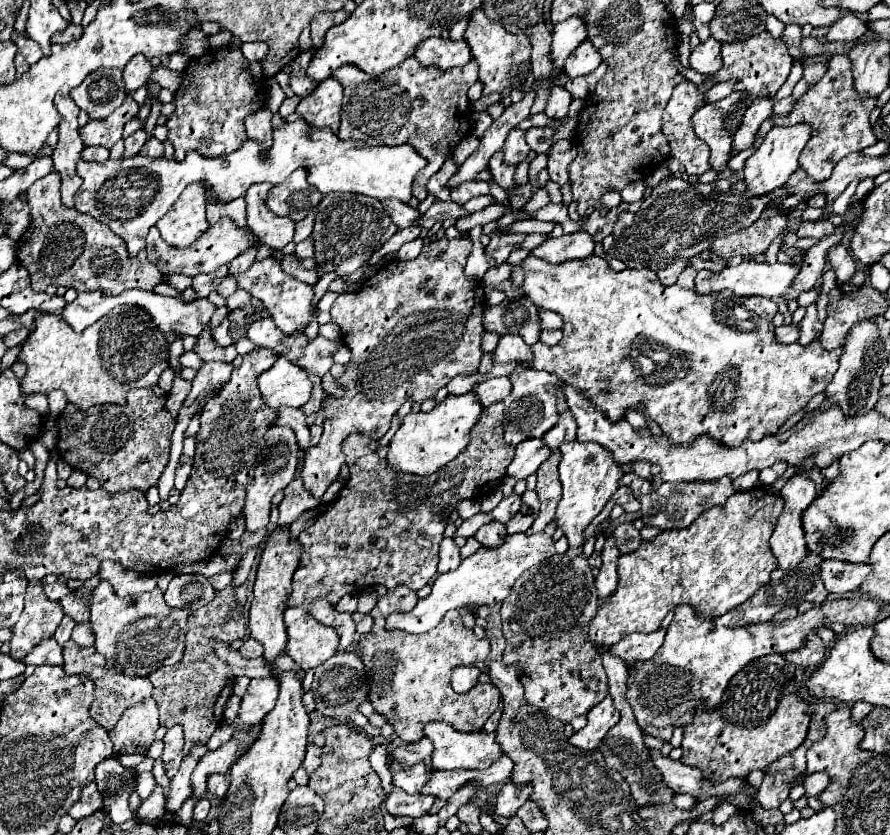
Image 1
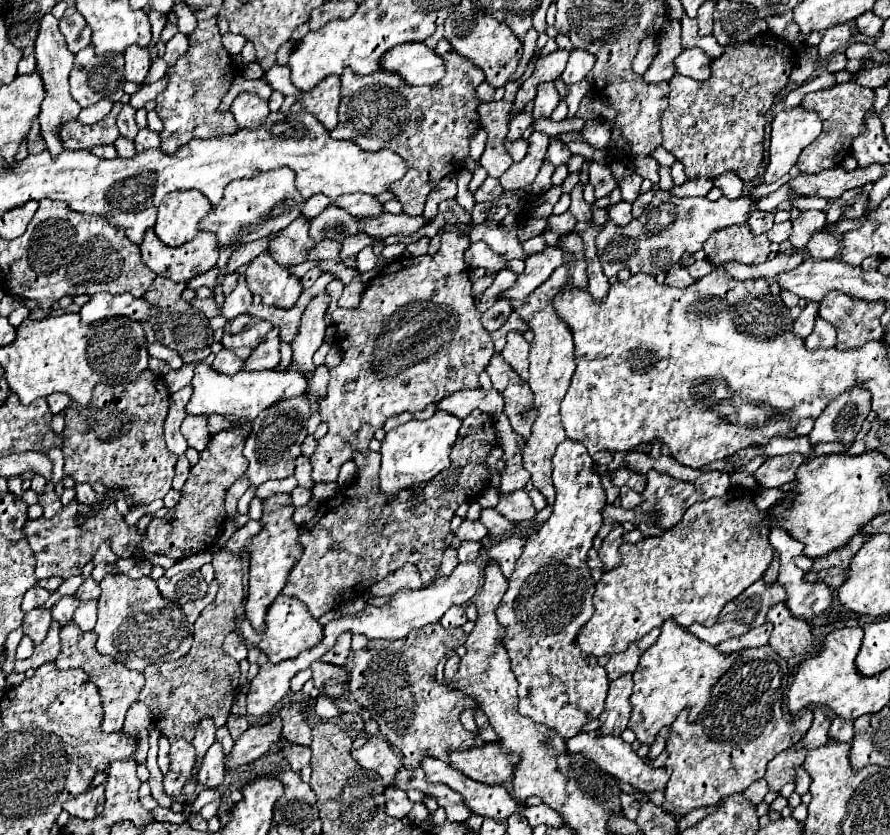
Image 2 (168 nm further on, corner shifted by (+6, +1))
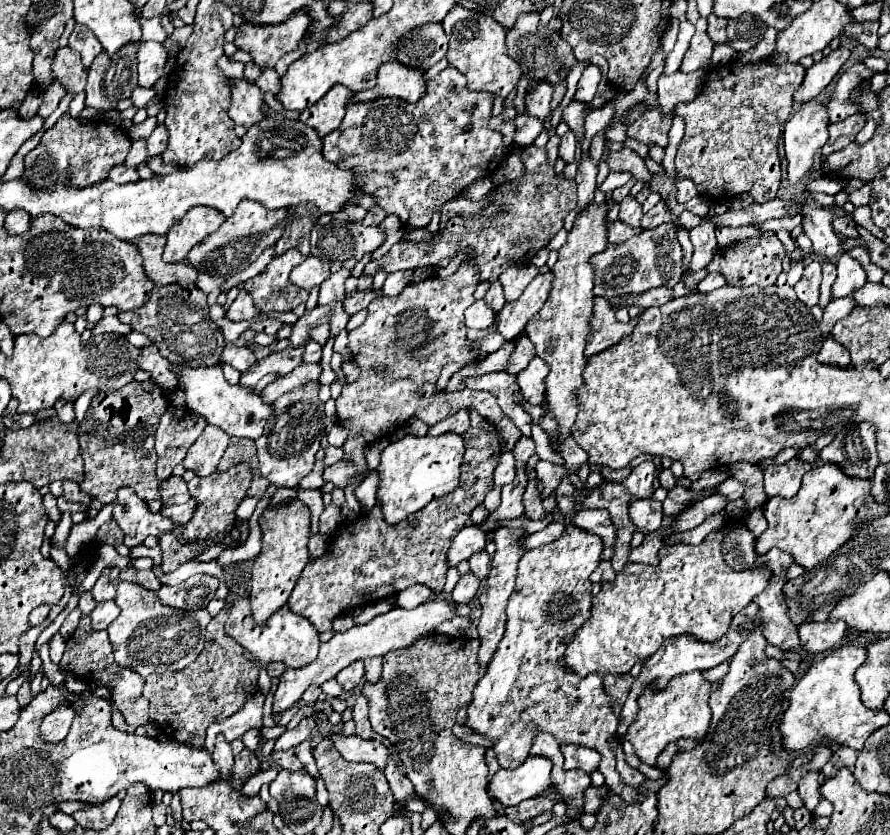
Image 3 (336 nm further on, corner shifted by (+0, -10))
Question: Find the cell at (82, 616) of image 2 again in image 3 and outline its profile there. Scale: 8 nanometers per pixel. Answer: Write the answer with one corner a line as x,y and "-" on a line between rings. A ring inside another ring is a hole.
107,601
107,603
99,603
93,611
91,611
91,629
101,631
107,629
107,625
119,615
119,607
115,605
115,601

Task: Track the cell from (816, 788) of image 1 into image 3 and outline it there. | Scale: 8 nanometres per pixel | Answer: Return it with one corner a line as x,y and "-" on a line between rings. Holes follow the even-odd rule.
807,773
799,781
799,789
797,789
797,793
801,795
801,799
803,799
803,803
805,803
805,807
809,811
813,811
817,807
819,799
821,799
821,795
819,795
819,779
817,777
819,777
819,773

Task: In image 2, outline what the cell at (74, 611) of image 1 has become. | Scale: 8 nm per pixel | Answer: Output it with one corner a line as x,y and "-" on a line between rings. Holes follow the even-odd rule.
87,576
83,580
83,584
79,586
79,590
75,592
77,598
81,600
91,600
91,598
99,598
101,596
101,588
99,588
99,582
93,580
93,576

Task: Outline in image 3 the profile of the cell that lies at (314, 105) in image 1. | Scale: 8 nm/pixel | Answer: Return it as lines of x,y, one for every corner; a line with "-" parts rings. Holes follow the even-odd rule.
335,85
327,93
327,97
323,97
323,101
317,101
311,109
301,111
299,121
313,127
319,133
319,137
325,137
327,133
335,131
341,125
349,95
351,91
345,85

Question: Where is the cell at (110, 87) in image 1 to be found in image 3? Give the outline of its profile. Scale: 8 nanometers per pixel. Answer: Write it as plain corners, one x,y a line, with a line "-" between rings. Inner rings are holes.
125,45
113,55
101,51
89,67
85,105
97,111
115,109
137,87
137,47

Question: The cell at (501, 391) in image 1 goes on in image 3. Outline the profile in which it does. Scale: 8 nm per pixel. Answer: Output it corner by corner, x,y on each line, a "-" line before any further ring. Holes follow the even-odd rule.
459,409
459,413
453,413
447,419
433,425
429,429
429,435
441,435
441,433
447,433
447,431
461,435
461,433
467,431
467,427
469,427
469,409

